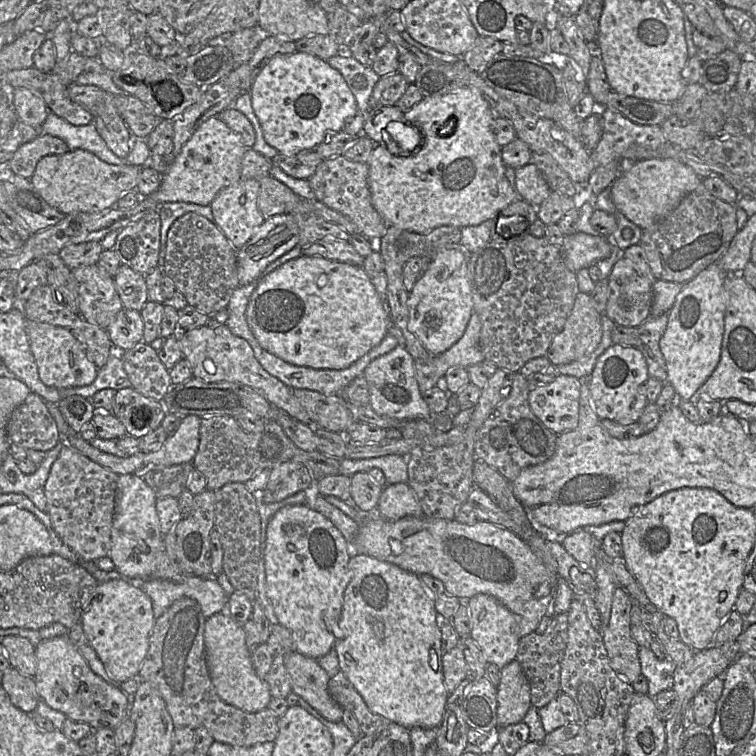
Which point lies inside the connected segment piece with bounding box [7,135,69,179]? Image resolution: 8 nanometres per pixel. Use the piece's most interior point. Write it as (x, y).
(24, 161)

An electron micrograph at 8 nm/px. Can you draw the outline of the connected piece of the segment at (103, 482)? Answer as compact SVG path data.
M69 445L62 446L52 464L45 484L46 513L61 541L86 561L97 561L110 553L118 479L118 474Z

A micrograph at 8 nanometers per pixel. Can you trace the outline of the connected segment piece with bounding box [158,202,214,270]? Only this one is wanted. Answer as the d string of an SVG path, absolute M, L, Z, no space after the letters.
M166 202L159 205L158 213L161 219L161 239L158 267L161 268L161 270L164 266L168 230L176 219L188 212L195 212L206 217L209 221L214 222L214 217L210 205L201 206L198 204L187 202Z

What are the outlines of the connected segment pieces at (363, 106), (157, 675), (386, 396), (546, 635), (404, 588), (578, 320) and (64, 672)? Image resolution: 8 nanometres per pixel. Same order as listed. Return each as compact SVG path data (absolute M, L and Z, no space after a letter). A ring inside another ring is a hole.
M338 54L327 62L342 74L355 96L358 111L366 115L371 109L372 91L380 76L372 66L363 65L353 56Z
M181 598L156 619L149 639L149 649L141 666L139 677L151 683L162 695L176 727L196 729L205 727L214 740L249 747L275 741L278 720L268 707L258 712L247 712L224 702L213 686L204 644L206 618L193 599Z
M398 344L366 367L363 376L369 385L370 406L375 413L398 420L427 420L431 416L432 412L419 390L414 362L406 347Z
M564 612L552 617L542 634L533 632L520 638L516 661L529 682L531 704L540 709L556 698L561 692L561 663L568 641L568 613Z
M352 552L352 555L349 560L349 568L353 572L353 577L344 591L342 612L338 620L339 628L343 631L344 636L342 639L336 639L334 644L334 648L339 659L339 666L341 671L362 696L372 713L383 716L387 720L400 724L408 729L414 727L421 727L426 729L439 728L443 722L444 714L447 709L447 699L449 694L445 687L442 667L442 657L444 655L444 652L441 648L441 619L435 609L432 595L426 589L419 575L404 570L395 564L386 561L380 561L374 557L365 554L357 554ZM430 649L434 649L437 653L437 669L432 669L429 664Z
M579 292L563 330L547 351L551 365L559 366L587 359L602 339L602 315L590 294Z
M68 634L42 639L35 647L37 670L34 681L40 700L44 700L51 708L62 712L67 718L77 722L85 722L92 731L101 728L115 729L129 716L128 695L120 686L109 684L95 674Z

